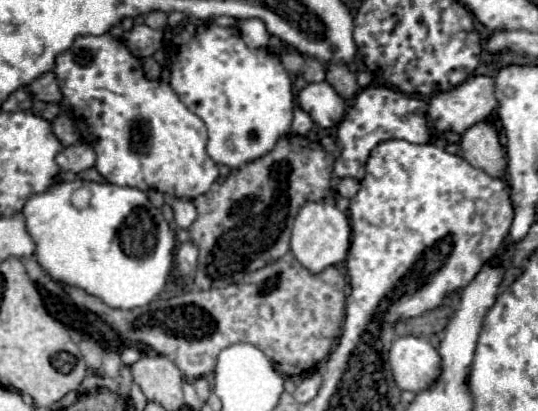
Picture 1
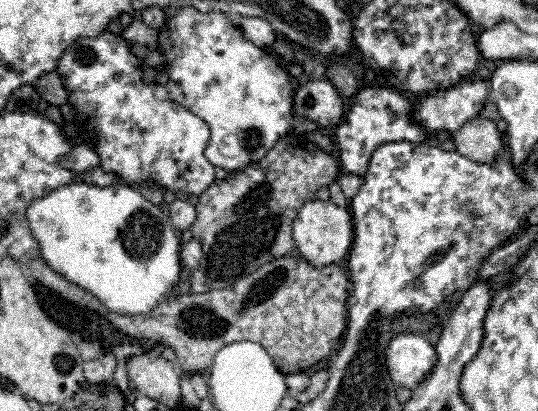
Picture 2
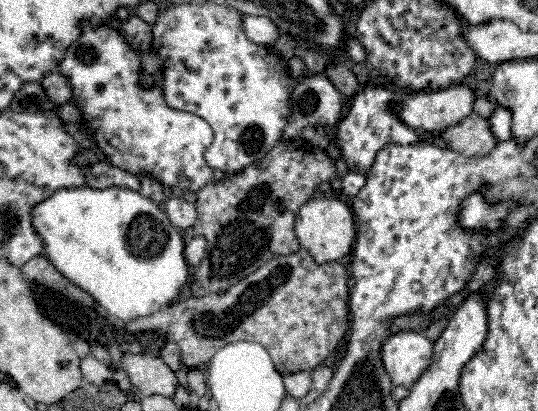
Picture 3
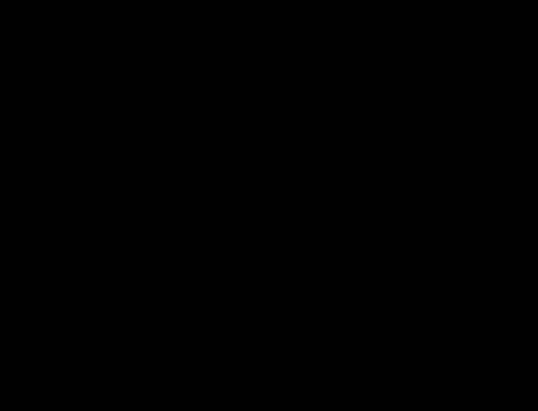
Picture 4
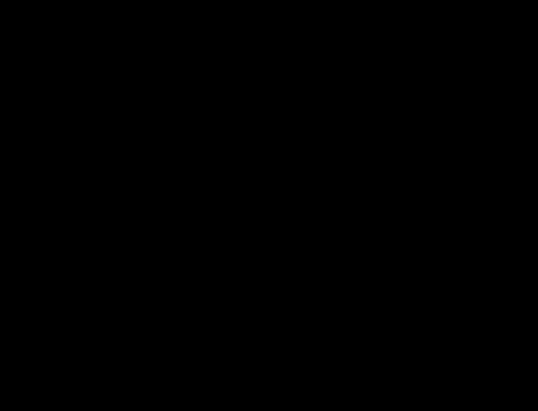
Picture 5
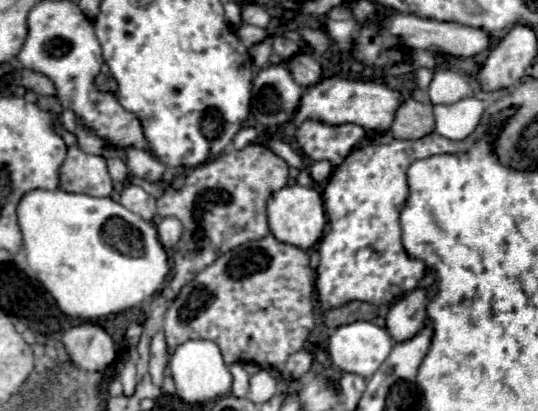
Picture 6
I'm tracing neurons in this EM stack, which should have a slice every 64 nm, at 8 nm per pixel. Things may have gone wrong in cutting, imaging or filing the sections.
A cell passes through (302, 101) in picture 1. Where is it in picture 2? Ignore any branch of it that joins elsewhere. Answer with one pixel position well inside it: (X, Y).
(317, 101)

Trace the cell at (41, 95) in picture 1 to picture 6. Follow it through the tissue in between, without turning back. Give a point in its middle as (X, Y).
(35, 81)

